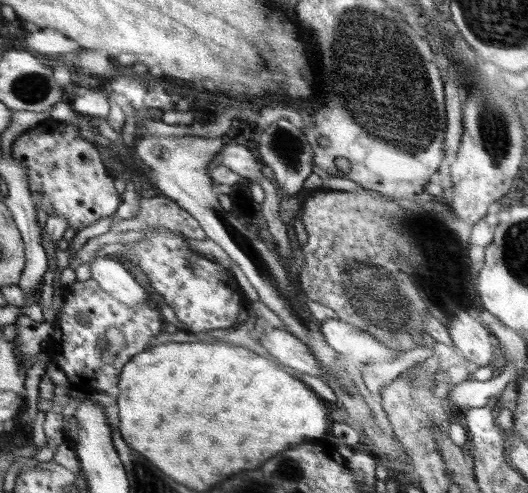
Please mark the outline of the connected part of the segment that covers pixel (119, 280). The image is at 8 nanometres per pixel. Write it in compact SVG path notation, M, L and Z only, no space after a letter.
M116 256L98 257L89 263L91 278L100 284L104 292L111 293L116 300L132 307L149 302L146 290L138 286L138 282L122 266L122 262L116 262Z

